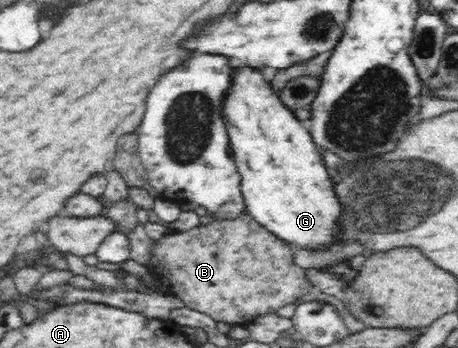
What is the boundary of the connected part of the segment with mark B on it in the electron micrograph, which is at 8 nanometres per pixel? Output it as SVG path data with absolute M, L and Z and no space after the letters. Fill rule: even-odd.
M246 212L237 216L218 218L208 224L199 224L184 232L170 231L155 241L154 256L146 267L159 289L182 301L184 306L208 314L216 322L244 324L248 322L250 316L256 318L276 313L282 306L294 304L298 298L306 294L324 296L324 292L311 283L308 270L297 263L295 254L288 245L262 228ZM280 288L282 288L282 306L266 306L272 304L270 300L274 300L274 292L278 292L280 296Z

